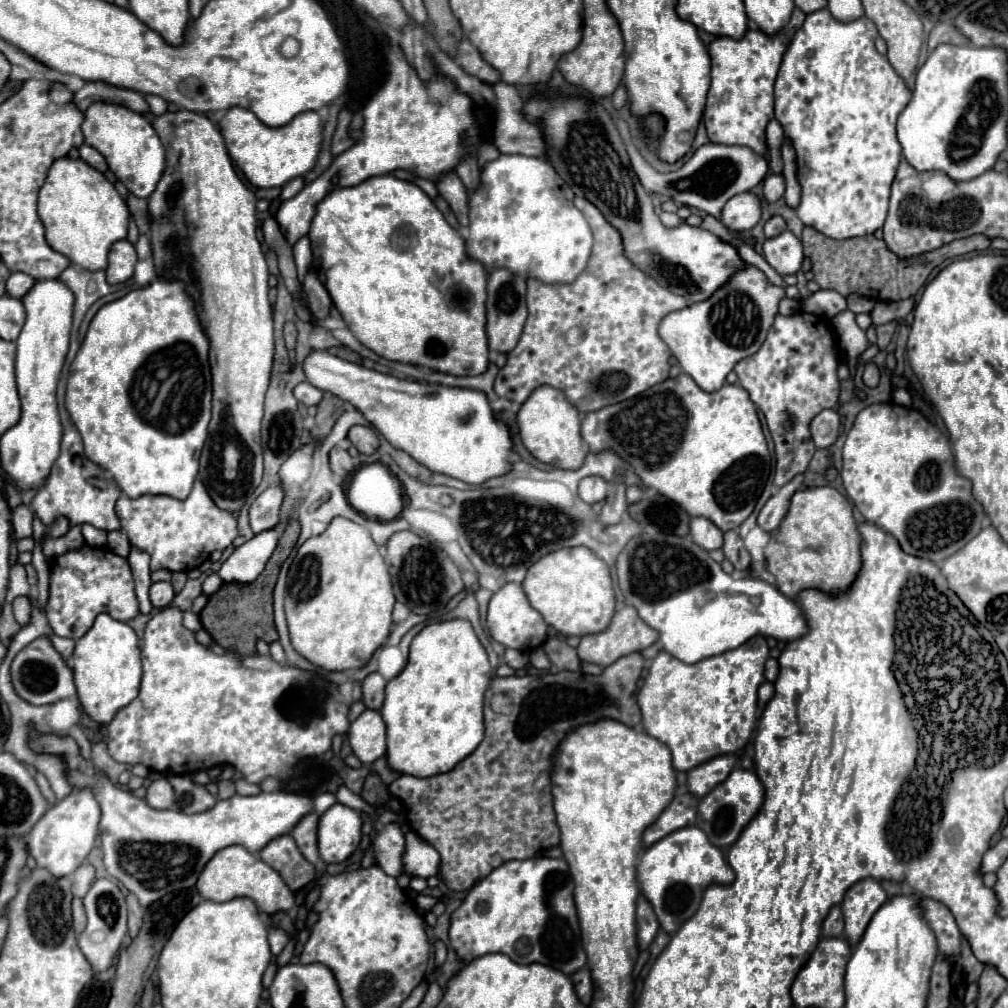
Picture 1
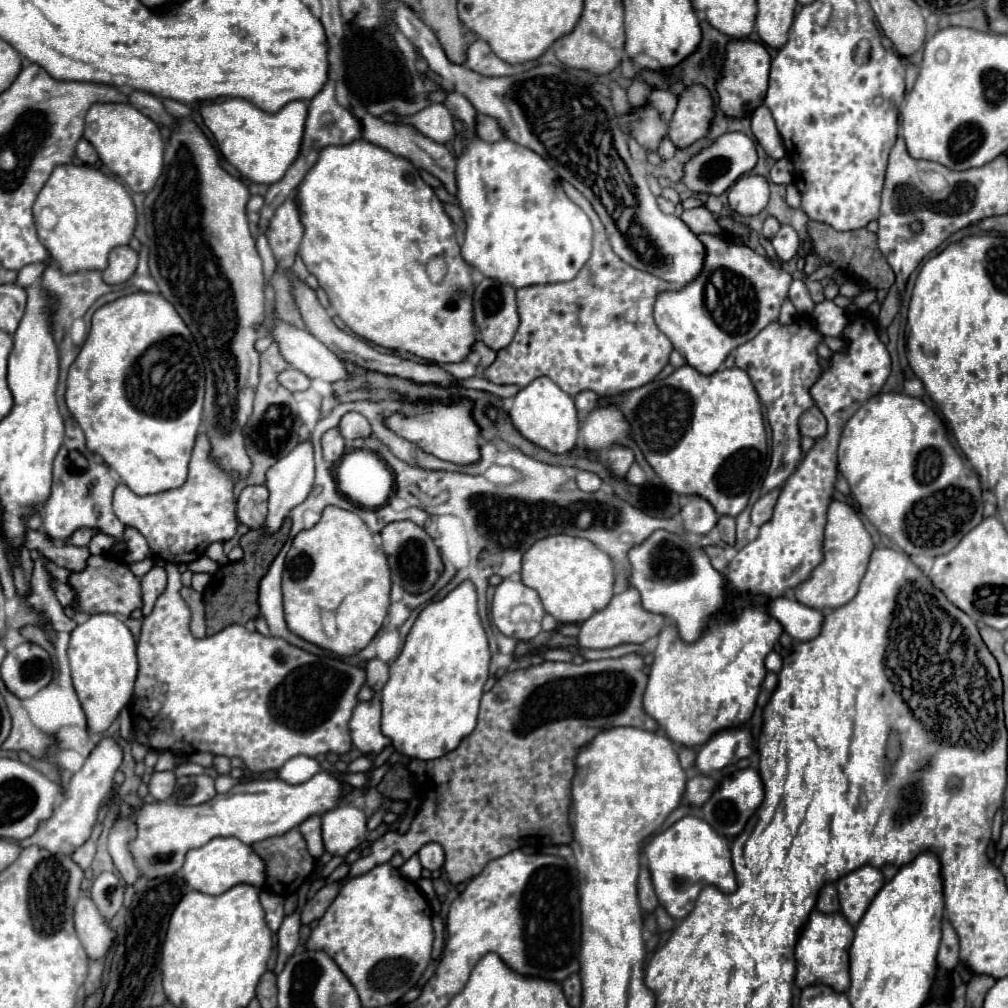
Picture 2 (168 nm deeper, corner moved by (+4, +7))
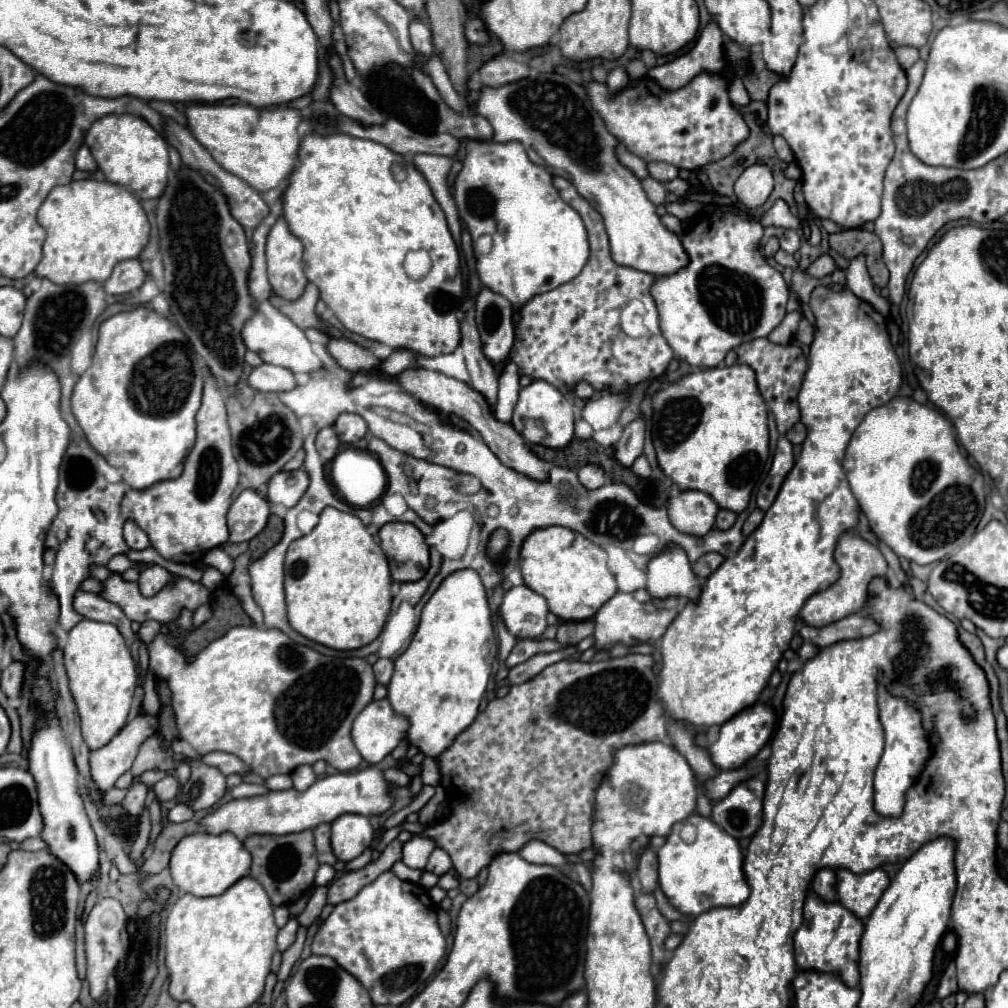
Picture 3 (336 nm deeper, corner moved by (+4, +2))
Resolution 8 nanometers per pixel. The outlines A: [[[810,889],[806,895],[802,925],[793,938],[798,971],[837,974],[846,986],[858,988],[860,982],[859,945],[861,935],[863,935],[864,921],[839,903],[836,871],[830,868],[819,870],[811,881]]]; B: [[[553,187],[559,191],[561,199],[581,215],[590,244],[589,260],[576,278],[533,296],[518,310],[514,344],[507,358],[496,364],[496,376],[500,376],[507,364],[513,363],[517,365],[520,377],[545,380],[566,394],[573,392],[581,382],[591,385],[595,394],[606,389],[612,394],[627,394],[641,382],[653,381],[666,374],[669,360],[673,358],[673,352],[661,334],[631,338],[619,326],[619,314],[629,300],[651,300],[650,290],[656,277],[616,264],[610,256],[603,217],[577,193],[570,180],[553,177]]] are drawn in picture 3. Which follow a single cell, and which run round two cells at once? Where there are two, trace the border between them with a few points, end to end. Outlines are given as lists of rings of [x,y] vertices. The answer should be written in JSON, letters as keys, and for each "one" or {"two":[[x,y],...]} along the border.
{"A":{"two":[[811,890],[825,901],[837,901]]},"B":"one"}

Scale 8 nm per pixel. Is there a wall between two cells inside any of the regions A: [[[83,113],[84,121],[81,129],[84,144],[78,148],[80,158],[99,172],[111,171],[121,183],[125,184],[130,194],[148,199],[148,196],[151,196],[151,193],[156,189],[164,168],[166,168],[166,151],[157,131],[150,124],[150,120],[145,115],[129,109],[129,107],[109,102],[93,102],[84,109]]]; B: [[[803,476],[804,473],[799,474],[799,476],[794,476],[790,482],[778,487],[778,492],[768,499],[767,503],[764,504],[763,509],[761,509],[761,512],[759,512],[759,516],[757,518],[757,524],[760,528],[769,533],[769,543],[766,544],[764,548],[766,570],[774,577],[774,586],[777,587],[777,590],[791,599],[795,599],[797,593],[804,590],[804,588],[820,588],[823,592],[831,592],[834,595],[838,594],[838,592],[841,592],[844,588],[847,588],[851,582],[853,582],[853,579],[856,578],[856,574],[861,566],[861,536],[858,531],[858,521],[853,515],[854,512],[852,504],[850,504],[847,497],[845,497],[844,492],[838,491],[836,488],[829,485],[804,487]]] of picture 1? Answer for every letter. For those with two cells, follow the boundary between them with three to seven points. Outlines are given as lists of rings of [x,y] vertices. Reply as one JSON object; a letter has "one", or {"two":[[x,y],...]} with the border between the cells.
{"A":{"two":[[84,144],[86,143],[94,147],[104,157],[108,169]]},"B":{"two":[[803,487],[801,486],[789,498],[786,512],[778,525],[769,533]]}}

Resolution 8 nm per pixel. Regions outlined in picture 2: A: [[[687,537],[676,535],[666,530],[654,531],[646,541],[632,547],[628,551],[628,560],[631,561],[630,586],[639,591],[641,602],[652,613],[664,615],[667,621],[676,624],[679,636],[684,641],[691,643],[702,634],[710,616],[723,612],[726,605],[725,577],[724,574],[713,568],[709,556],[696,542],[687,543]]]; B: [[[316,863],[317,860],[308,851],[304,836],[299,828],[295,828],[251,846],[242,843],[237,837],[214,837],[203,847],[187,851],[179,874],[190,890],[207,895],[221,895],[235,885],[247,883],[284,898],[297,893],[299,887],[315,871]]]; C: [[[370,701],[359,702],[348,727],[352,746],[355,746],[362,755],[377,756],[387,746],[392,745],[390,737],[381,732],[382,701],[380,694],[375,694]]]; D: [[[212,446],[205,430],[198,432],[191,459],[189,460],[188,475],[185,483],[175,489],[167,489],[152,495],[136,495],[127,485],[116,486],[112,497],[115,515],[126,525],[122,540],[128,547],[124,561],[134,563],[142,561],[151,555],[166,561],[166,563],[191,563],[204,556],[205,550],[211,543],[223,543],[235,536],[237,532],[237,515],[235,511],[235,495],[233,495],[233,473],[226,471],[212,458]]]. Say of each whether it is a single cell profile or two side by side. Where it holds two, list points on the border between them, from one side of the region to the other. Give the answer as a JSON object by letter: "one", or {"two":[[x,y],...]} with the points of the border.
{"A":"one","B":{"two":[[250,846],[261,859],[264,867],[261,886]]},"C":"one","D":{"two":[[126,526],[132,526],[142,534],[151,554]]}}

